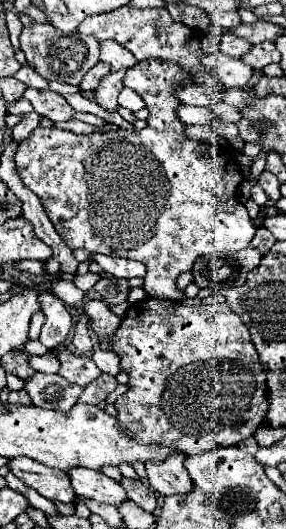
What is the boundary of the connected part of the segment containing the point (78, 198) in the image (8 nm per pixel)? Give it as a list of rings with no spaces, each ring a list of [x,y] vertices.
[[[140,61],[124,75],[124,85],[134,89],[146,103],[150,117],[140,131],[94,131],[92,135],[74,135],[62,129],[36,127],[32,135],[18,145],[16,173],[30,191],[34,191],[46,215],[54,223],[58,235],[70,249],[86,249],[90,253],[102,253],[110,257],[126,257],[146,265],[144,291],[152,297],[182,301],[184,295],[176,287],[176,277],[182,271],[190,271],[192,263],[202,255],[216,255],[246,249],[256,235],[256,227],[238,199],[238,187],[242,173],[234,165],[232,153],[226,151],[226,163],[216,145],[196,143],[184,137],[182,121],[176,117],[180,105],[172,95],[174,85],[186,81],[188,75],[170,61]]]

